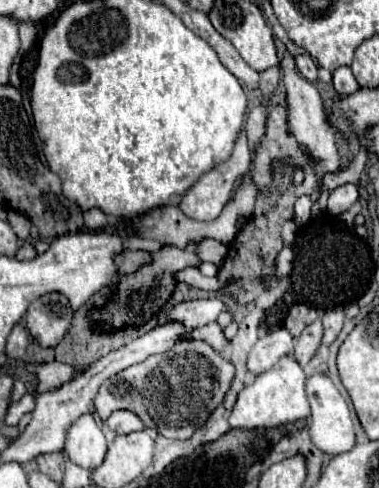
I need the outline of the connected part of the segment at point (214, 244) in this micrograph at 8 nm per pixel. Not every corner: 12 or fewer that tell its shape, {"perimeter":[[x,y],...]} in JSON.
{"perimeter":[[203,239],[197,253],[201,261],[221,265],[227,245]]}

